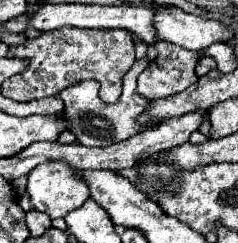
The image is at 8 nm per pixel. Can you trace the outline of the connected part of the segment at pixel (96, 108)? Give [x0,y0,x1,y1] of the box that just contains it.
[58,56,150,146]

